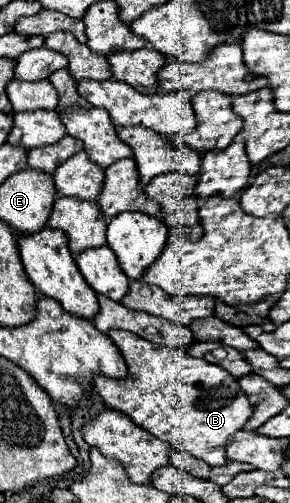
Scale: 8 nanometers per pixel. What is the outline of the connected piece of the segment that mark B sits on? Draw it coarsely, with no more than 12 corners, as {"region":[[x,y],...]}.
{"region":[[112,330],[104,402],[210,466],[254,412],[238,380]]}

